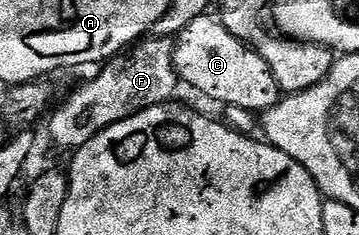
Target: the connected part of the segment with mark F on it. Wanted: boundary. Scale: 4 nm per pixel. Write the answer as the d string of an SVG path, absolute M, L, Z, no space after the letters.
M170 37L144 39L125 55L114 56L99 71L95 78L90 77L74 89L64 106L58 105L50 115L52 118L47 127L58 149L82 148L107 126L126 120L145 108L172 101L176 97L177 86L181 84L174 66L174 41Z

